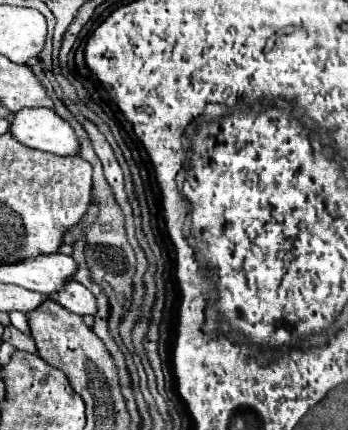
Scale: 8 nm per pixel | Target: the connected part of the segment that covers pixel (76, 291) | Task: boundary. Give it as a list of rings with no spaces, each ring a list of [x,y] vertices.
[[[77,281],[65,283],[65,291],[57,293],[57,301],[65,309],[69,309],[69,311],[73,311],[77,315],[95,315],[95,311],[97,311],[95,297],[91,295],[91,291],[87,291]]]

